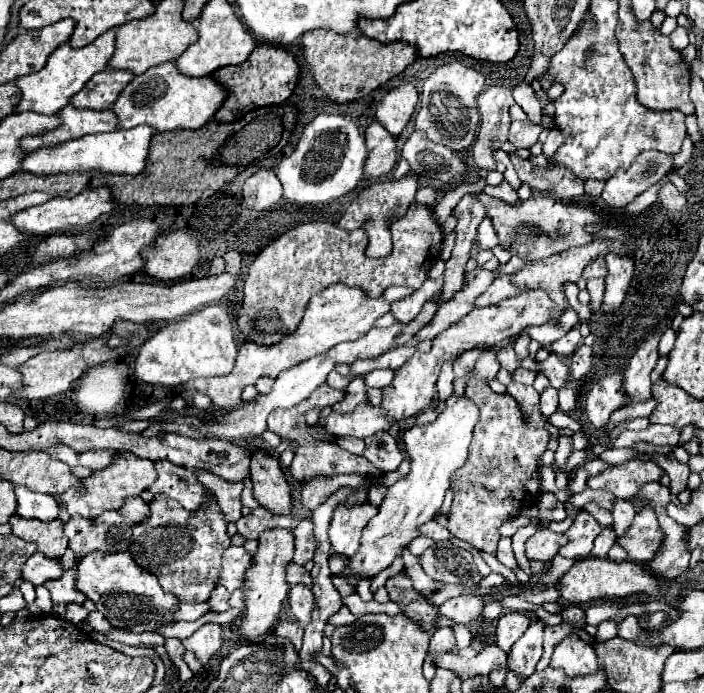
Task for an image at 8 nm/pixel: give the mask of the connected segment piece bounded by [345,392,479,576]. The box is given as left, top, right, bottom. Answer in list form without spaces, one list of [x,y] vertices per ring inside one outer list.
[[[453,392],[445,400],[445,410],[437,416],[435,422],[423,426],[415,424],[405,432],[403,440],[411,456],[411,472],[403,480],[387,488],[387,496],[379,506],[377,516],[369,520],[361,536],[361,548],[357,550],[355,556],[349,558],[345,570],[351,570],[355,574],[375,576],[383,568],[391,566],[399,550],[419,536],[417,526],[429,522],[435,516],[435,512],[439,512],[453,472],[461,468],[461,464],[465,464],[467,460],[477,416],[479,416],[477,406],[465,394],[459,396]]]

